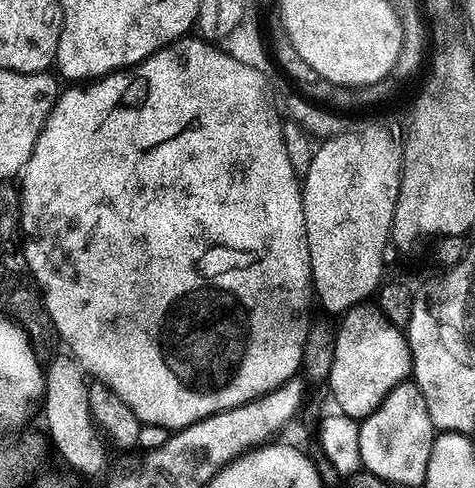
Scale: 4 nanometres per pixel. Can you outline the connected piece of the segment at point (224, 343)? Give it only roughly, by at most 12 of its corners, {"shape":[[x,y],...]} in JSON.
{"shape":[[258,67],[67,86],[21,173],[58,339],[140,425],[303,368]]}

